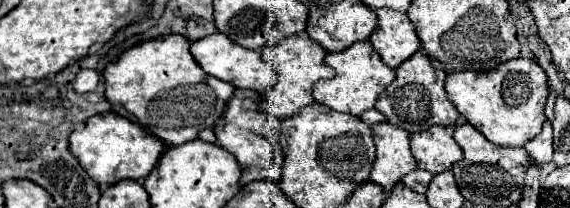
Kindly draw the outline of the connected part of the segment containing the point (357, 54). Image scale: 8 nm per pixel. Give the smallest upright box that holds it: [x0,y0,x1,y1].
[313,42,395,116]

